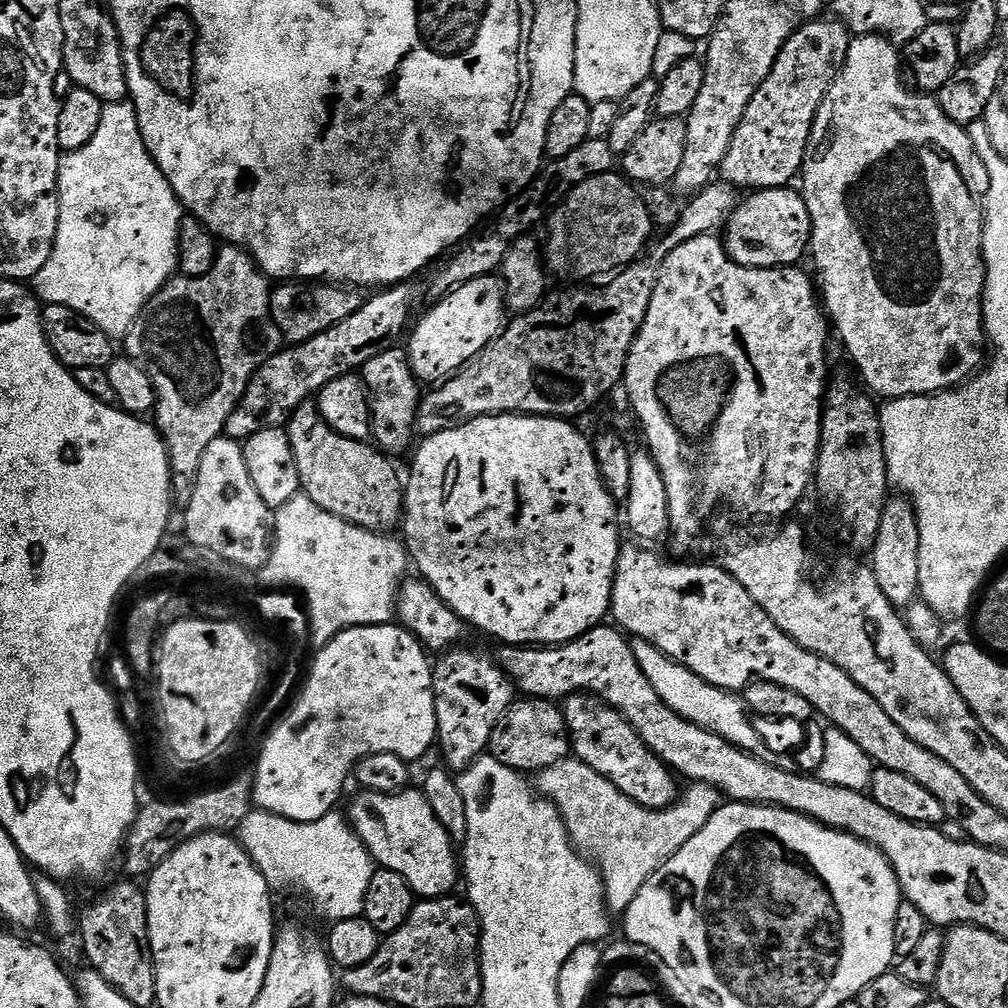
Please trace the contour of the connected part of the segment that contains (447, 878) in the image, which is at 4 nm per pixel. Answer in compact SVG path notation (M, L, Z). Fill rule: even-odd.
M403 790L389 794L361 791L361 796L354 797L352 805L349 806L348 812L346 811L346 819L379 867L389 868L402 874L402 878L406 878L406 882L412 887L417 897L435 900L453 891L451 888L455 886L456 880L458 884L461 879L462 864L458 859L457 845L452 843L446 826L442 826L442 822L434 818L434 810L430 810L430 802L426 802L423 791L410 791Z

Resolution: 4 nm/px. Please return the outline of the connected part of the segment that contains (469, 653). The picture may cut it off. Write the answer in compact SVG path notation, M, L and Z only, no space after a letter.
M457 646L441 655L432 669L432 689L434 690L434 706L436 707L436 739L438 752L444 755L443 763L453 773L459 774L468 768L479 756L488 752L490 734L494 734L494 726L506 714L512 701L517 699L518 692L507 672L484 652L475 652L472 648Z

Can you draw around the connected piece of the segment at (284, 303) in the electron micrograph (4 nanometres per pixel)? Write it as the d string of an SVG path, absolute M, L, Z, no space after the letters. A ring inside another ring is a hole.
M280 282L272 289L270 308L278 330L289 345L310 342L318 334L346 322L365 302L355 287L337 286L327 282Z

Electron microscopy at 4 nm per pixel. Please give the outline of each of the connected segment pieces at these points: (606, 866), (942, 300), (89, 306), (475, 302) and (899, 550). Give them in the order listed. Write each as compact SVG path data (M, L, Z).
M575 758L550 766L539 773L538 780L539 795L552 801L560 811L572 847L598 869L604 882L606 903L616 914L628 909L649 878L666 866L722 807L720 791L708 784L692 782L672 807L643 808L606 782L602 774Z
M877 35L856 36L855 39L853 39L846 62L837 71L836 81L830 86L830 90L826 94L826 98L818 110L816 120L812 124L812 133L810 134L808 149L804 155L804 166L802 169L802 181L804 180L802 193L806 206L809 207L810 218L812 219L810 258L812 256L813 262L816 263L817 270L820 271L820 280L818 276L818 284L822 289L823 307L826 309L827 315L834 325L835 335L836 332L840 335L840 340L844 343L844 348L848 351L849 358L856 363L856 368L860 371L861 376L859 376L859 379L861 381L864 379L865 382L868 383L868 385L866 385L867 391L875 394L877 397L884 396L883 398L887 398L888 400L897 400L898 398L906 398L907 396L933 396L935 392L946 392L949 388L956 388L959 384L963 384L966 380L971 380L972 377L976 375L978 369L985 363L984 344L986 348L986 333L984 330L984 205L981 197L979 195L975 196L975 194L972 193L972 184L968 180L973 180L974 183L983 185L985 181L987 181L988 175L986 174L984 165L980 162L980 157L976 154L976 147L973 146L971 138L968 137L968 128L965 127L965 125L950 122L950 118L946 118L946 114L942 110L939 99L937 99L935 95L917 94L915 91L912 91L913 93L907 92L907 90L904 89L903 82L900 81L900 64L902 68L901 53L898 51L897 45L893 44L889 37Z
M119 100L104 105L94 138L61 159L56 189L60 191L58 234L46 266L36 275L35 295L44 304L70 306L90 318L98 330L123 338L149 298L177 275L178 234L186 215L146 150L133 104Z
M495 275L474 278L431 306L420 321L415 321L406 340L412 372L424 386L435 386L453 376L495 340L506 324L504 286Z
M893 495L884 503L882 522L878 522L878 534L874 546L870 549L870 567L874 578L878 578L878 586L882 586L882 594L897 610L907 609L920 595L918 582L918 546L920 531L918 518L912 508L912 501L903 495Z

